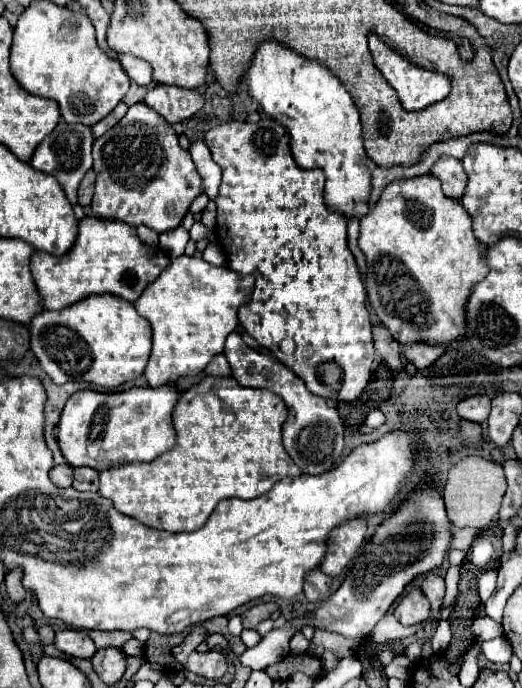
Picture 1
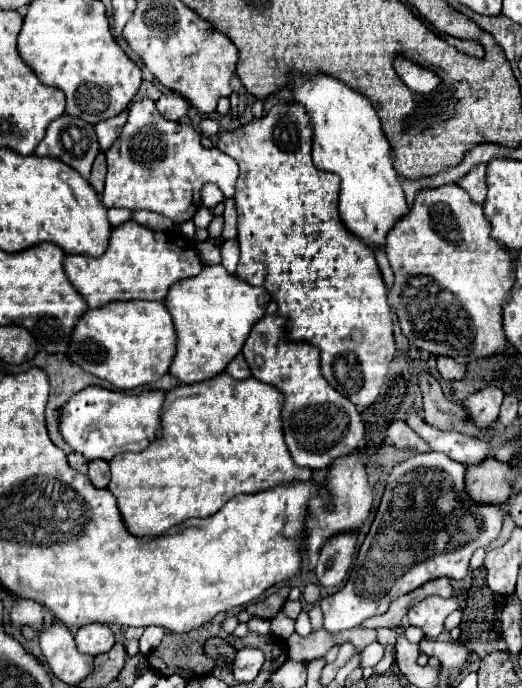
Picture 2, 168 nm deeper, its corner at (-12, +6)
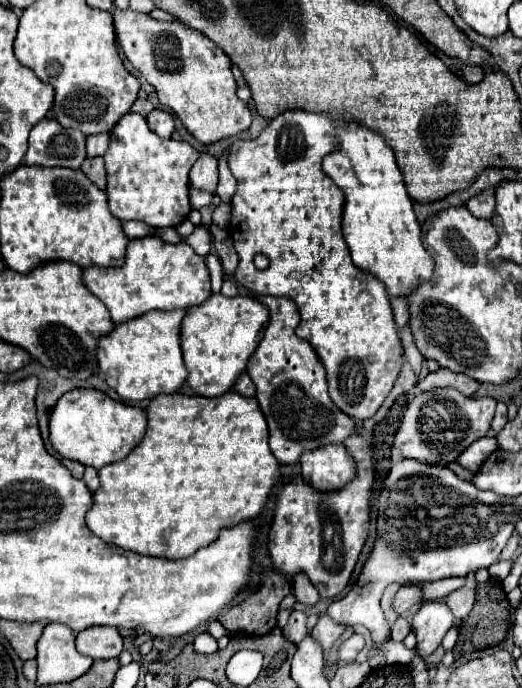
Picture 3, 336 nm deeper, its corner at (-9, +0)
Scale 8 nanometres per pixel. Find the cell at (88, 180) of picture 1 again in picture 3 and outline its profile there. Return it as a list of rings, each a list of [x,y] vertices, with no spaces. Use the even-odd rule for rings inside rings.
[[[91,157],[85,159],[81,165],[81,171],[93,181],[99,189],[105,189],[105,167],[103,167],[103,157]]]

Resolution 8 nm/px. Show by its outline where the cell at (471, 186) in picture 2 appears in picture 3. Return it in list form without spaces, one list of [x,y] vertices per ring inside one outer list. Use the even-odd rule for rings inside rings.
[[[483,189],[479,195],[471,197],[465,205],[475,217],[481,217],[481,219],[489,219],[493,215],[493,209],[495,209],[495,191],[493,189]]]

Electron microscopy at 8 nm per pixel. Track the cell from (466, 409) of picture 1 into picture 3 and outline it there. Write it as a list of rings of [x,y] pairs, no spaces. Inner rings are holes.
[[[455,389],[425,391],[407,405],[395,435],[395,447],[403,457],[429,465],[437,465],[441,459],[443,463],[453,463],[465,447],[489,433],[495,405],[497,401],[491,397],[465,397]]]

